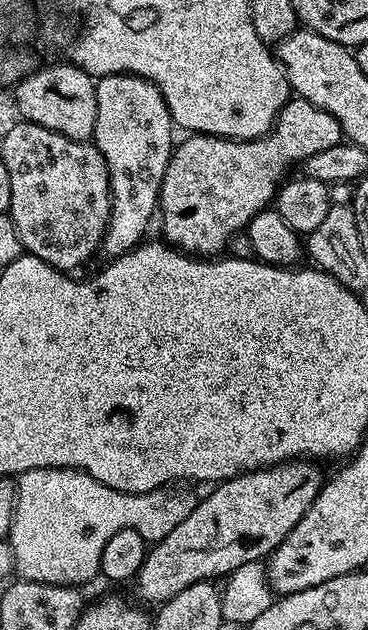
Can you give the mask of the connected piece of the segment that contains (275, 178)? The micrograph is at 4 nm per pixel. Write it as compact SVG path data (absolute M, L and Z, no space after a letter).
M298 97L288 98L275 126L260 139L221 139L218 135L191 133L183 144L176 146L167 162L165 177L159 194L158 214L163 215L163 235L170 246L192 257L215 257L227 247L235 234L246 232L247 226L272 206L287 170L294 163L302 164L311 155L344 142L341 125L325 109L317 109L309 101Z

